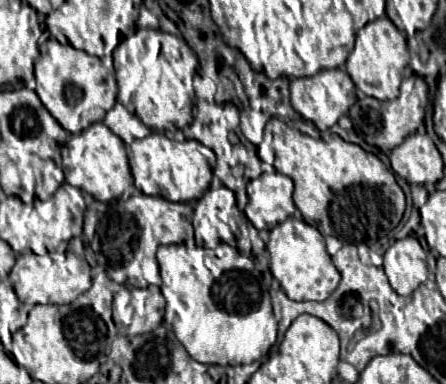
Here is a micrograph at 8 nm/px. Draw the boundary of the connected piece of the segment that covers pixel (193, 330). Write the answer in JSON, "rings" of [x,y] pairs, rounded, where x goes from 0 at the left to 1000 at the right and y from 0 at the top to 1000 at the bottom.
{"rings":[[[424,633],[359,638],[350,672],[363,719],[359,755],[372,781],[363,844],[390,867],[435,938],[453,948],[534,953],[565,948],[605,911],[605,901],[619,891],[623,844],[610,818],[601,750],[587,740],[587,719],[578,714],[561,672],[543,667],[529,646],[511,635],[462,651],[442,641],[424,648]]]}

